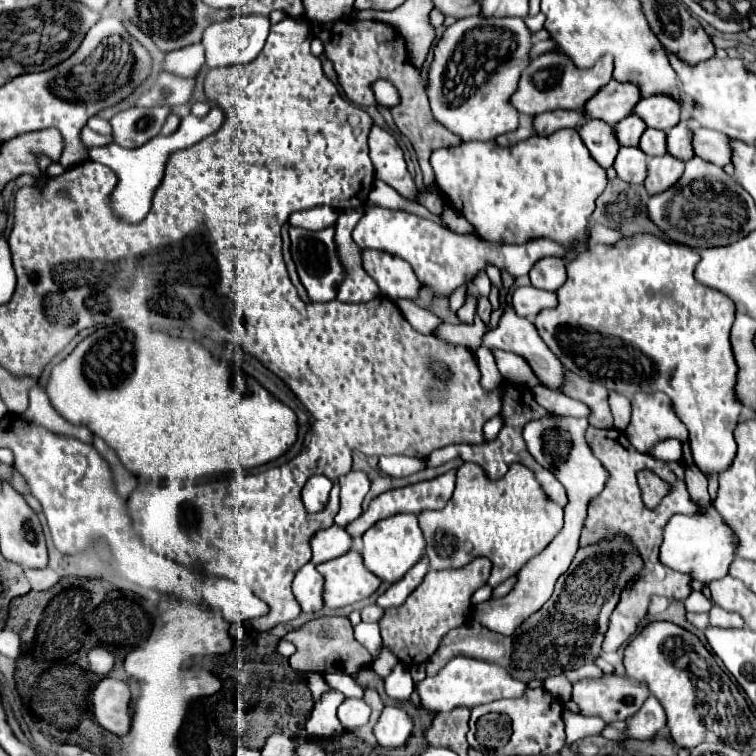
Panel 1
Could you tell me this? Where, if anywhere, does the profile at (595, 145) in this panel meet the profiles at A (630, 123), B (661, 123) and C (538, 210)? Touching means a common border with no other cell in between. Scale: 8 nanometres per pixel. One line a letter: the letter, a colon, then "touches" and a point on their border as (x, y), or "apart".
A: touches (615, 137)
B: apart
C: touches (588, 151)

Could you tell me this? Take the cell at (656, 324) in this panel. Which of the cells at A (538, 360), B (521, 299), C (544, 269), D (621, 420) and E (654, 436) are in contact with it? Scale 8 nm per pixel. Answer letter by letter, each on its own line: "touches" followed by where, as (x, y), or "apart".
A: touches (547, 345)
B: touches (549, 307)
C: touches (566, 276)
D: touches (620, 393)
E: touches (642, 391)

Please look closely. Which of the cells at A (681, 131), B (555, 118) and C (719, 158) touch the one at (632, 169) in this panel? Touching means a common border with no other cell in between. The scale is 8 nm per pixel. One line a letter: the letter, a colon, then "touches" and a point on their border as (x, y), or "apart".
A: apart
B: apart
C: apart

